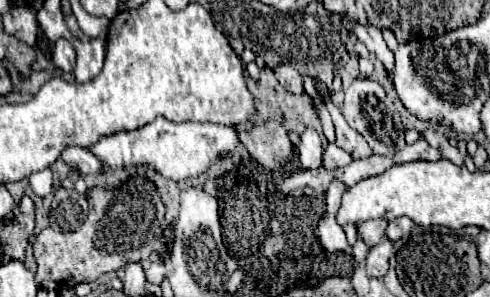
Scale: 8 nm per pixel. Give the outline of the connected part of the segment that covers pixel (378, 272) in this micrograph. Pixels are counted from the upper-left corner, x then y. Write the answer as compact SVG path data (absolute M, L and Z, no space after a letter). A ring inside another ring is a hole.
M384 237L378 245L374 245L366 259L366 273L368 277L384 277L388 271L388 259L392 255L392 241Z

